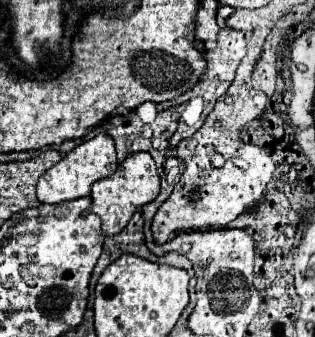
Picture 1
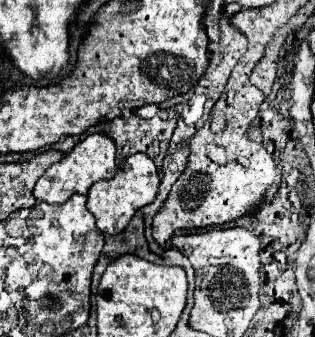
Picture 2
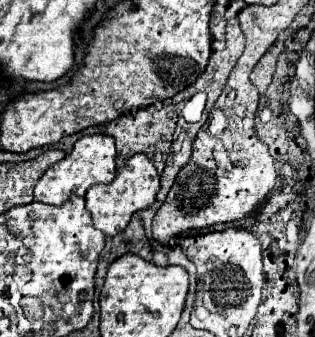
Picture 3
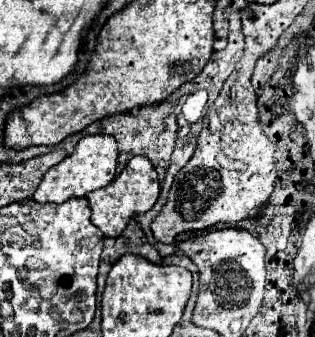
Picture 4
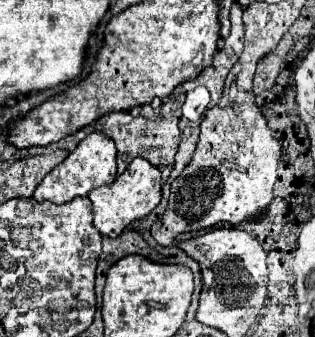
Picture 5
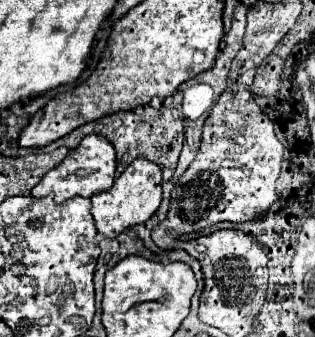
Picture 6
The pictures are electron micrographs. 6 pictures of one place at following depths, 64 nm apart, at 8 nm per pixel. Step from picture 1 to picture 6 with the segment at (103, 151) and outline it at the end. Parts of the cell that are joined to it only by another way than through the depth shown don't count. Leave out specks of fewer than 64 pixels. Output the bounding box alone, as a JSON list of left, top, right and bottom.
[32,134,116,204]

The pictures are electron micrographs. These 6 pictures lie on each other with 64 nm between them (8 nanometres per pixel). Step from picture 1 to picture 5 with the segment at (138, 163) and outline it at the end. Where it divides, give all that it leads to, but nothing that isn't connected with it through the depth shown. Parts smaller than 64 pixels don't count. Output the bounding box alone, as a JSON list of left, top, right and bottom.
[88,158,160,238]

